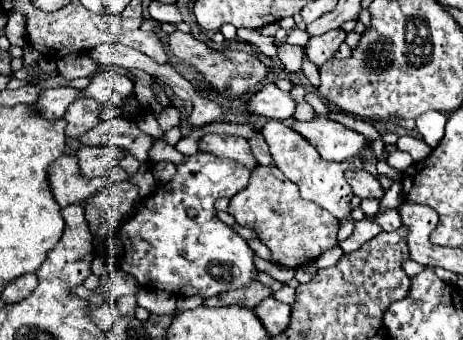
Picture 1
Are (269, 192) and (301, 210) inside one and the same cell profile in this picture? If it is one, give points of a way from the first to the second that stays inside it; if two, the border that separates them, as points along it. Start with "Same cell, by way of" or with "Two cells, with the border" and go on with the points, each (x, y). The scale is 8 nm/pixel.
Same cell, by way of (280, 209)

